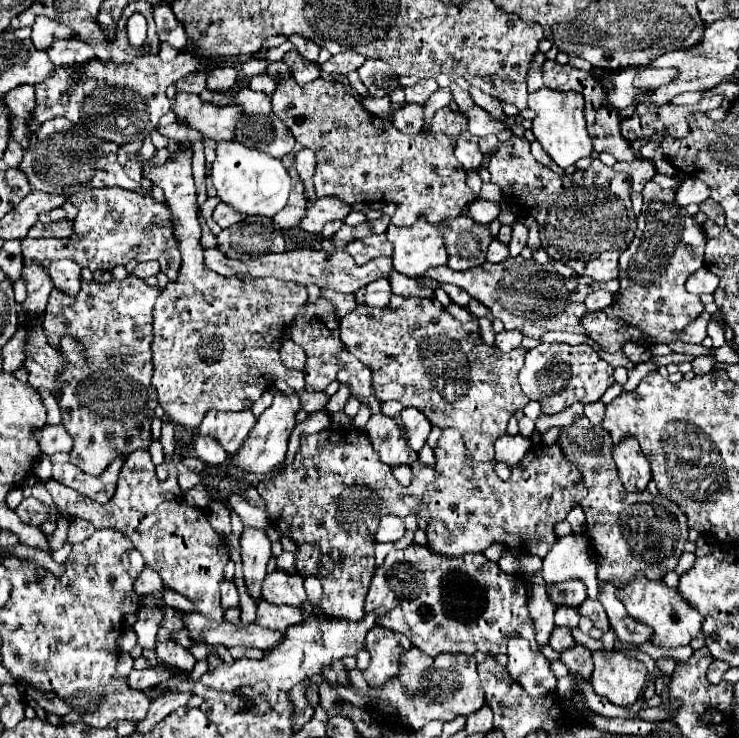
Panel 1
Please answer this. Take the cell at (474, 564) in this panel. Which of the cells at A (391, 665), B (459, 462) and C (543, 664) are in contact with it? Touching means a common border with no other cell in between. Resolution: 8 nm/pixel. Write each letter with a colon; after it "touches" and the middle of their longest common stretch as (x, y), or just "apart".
A: touches (396, 631)
B: touches (452, 556)
C: touches (518, 637)

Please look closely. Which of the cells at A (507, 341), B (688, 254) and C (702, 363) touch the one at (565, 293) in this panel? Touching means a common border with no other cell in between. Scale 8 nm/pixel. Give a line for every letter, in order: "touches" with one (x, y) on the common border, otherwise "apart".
A: touches (517, 329)
B: touches (618, 286)
C: apart

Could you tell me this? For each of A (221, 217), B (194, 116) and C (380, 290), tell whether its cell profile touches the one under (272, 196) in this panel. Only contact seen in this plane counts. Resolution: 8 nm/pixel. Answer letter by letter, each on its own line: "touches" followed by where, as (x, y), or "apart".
A: touches (233, 208)
B: touches (225, 140)
C: apart

